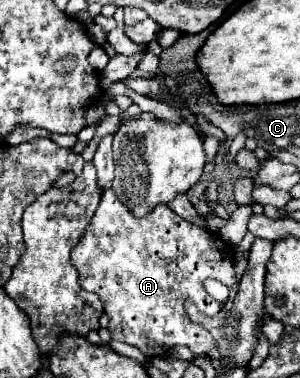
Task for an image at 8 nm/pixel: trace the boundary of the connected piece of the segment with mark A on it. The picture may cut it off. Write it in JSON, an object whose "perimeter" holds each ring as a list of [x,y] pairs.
{"perimeter":[[[112,189],[102,195],[102,201],[88,229],[84,231],[80,243],[72,249],[72,265],[78,269],[80,287],[84,291],[94,291],[104,303],[104,313],[110,317],[108,331],[112,339],[138,347],[146,357],[162,355],[162,349],[172,349],[178,345],[190,347],[194,355],[204,355],[210,351],[210,347],[216,347],[214,337],[202,325],[190,321],[184,311],[184,301],[192,299],[207,316],[212,317],[220,313],[225,303],[208,295],[202,283],[204,279],[212,277],[224,283],[226,287],[236,287],[238,281],[234,279],[232,259],[234,251],[230,243],[226,243],[216,233],[210,233],[208,229],[184,221],[182,217],[172,213],[168,205],[158,205],[152,213],[138,219],[116,199]]]}

